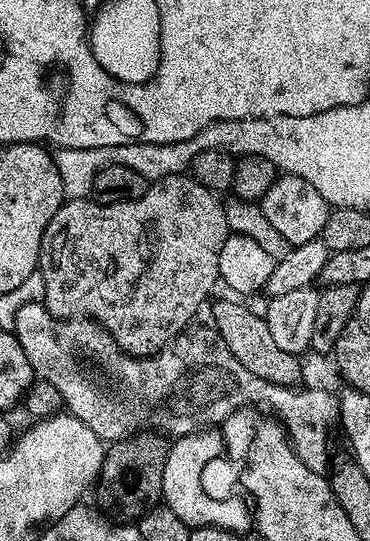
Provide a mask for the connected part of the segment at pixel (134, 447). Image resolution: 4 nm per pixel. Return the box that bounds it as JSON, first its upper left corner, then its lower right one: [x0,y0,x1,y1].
[93,432,168,524]

